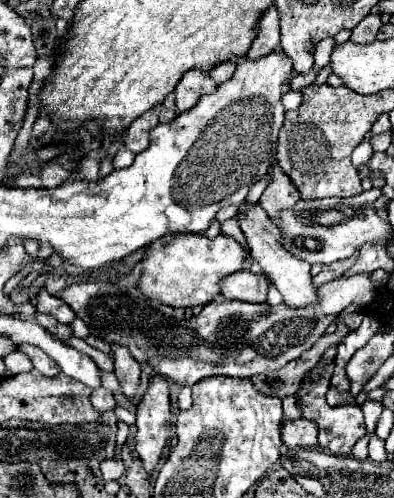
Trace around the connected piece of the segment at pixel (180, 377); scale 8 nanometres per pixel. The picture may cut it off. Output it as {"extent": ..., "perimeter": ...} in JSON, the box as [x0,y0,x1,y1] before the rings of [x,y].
{"extent":[61,272,377,386],"perimeter":[[[361,272],[355,276],[341,276],[337,280],[331,280],[329,284],[321,286],[317,290],[321,296],[321,304],[313,304],[313,308],[299,308],[293,310],[285,304],[281,306],[269,306],[263,304],[251,304],[251,302],[239,302],[239,300],[213,300],[207,306],[203,306],[199,316],[193,316],[189,320],[177,320],[169,318],[151,306],[147,302],[141,302],[139,298],[133,298],[131,294],[119,290],[111,282],[83,282],[73,284],[61,292],[61,300],[73,308],[73,312],[87,324],[91,330],[91,336],[103,338],[109,344],[123,344],[129,348],[131,356],[141,364],[145,372],[153,370],[165,378],[175,378],[175,384],[179,386],[193,386],[203,378],[209,376],[255,376],[265,374],[283,368],[287,362],[297,360],[303,352],[311,350],[311,346],[325,334],[327,326],[341,314],[349,304],[357,304],[361,308],[369,306],[371,300],[377,298],[377,288],[371,282],[371,274]]]}

